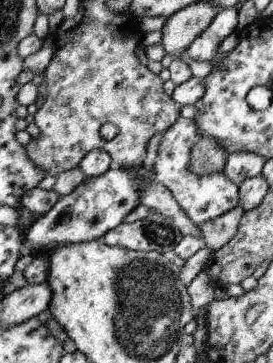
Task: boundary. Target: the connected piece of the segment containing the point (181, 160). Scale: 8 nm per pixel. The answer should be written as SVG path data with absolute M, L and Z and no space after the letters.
M179 117L164 133L156 151L156 158L152 165L151 180L164 186L177 206L188 216L188 220L195 225L212 221L232 210L238 205L238 190L234 182L230 182L220 172L203 176L196 176L189 170L190 148L199 140L196 122L193 119Z

